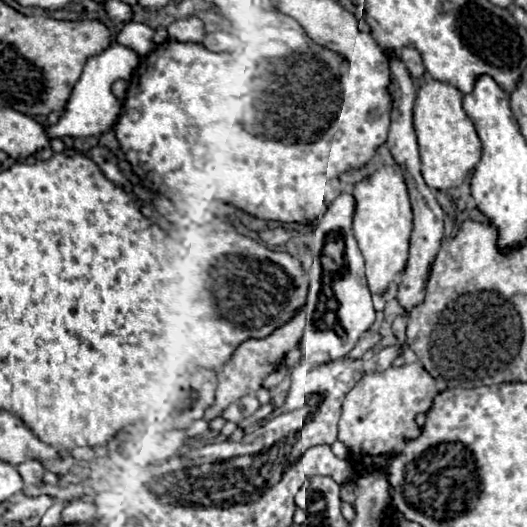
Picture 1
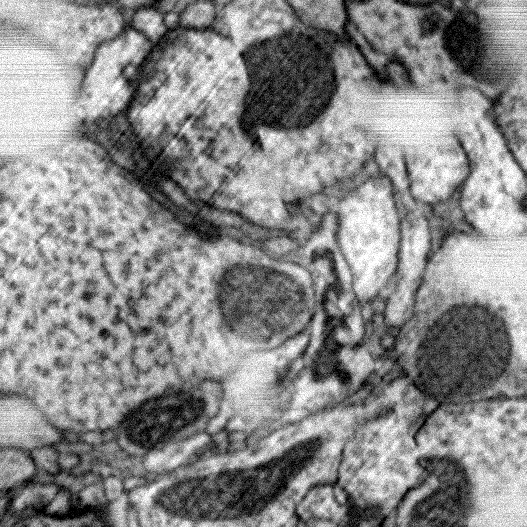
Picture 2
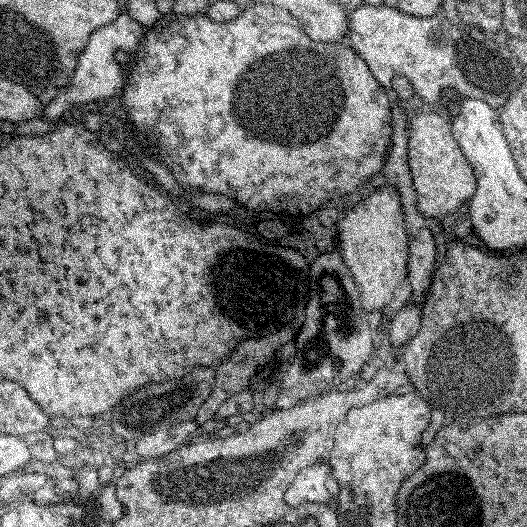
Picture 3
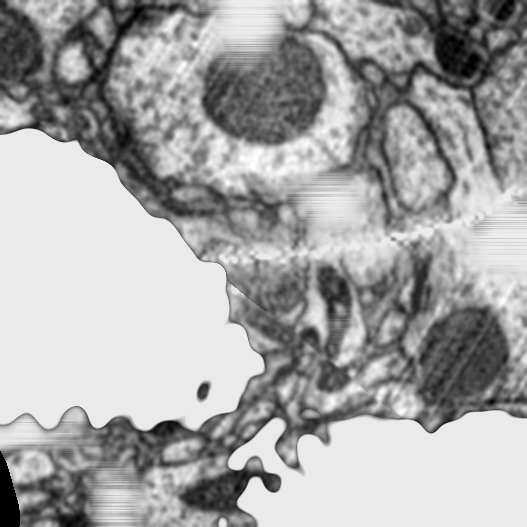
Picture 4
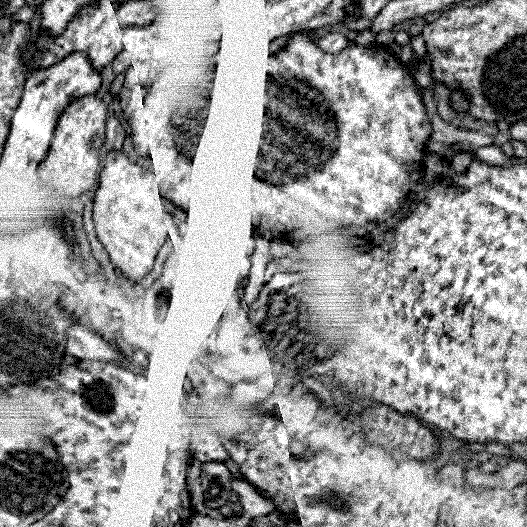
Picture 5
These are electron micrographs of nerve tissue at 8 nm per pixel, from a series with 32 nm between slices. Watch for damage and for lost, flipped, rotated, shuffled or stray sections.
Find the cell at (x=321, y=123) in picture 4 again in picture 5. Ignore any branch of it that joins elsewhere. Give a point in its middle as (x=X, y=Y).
(x=337, y=139)

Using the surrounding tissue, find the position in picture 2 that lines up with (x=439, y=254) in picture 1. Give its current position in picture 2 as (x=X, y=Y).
(x=427, y=270)

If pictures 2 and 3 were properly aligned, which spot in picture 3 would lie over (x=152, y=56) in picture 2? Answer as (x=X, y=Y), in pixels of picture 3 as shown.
(x=145, y=42)

